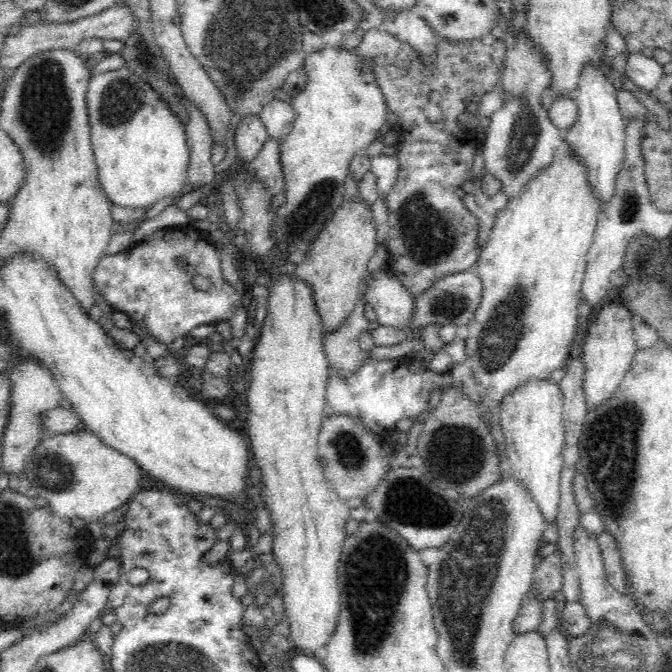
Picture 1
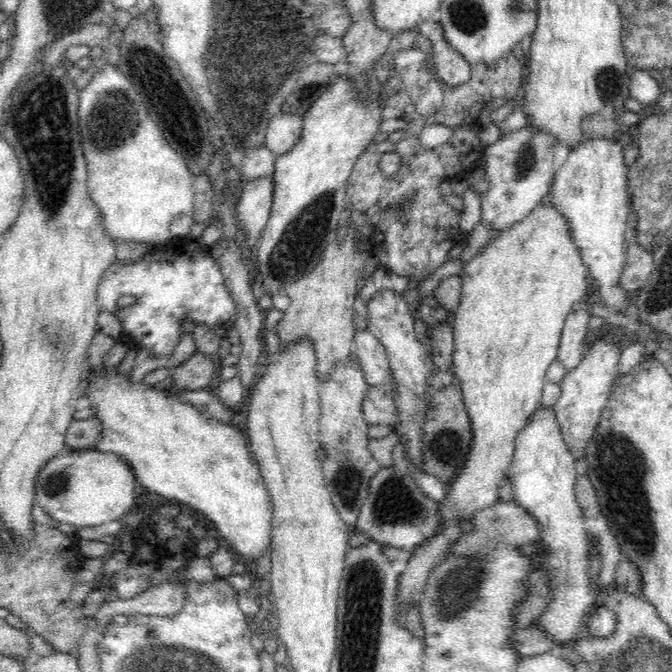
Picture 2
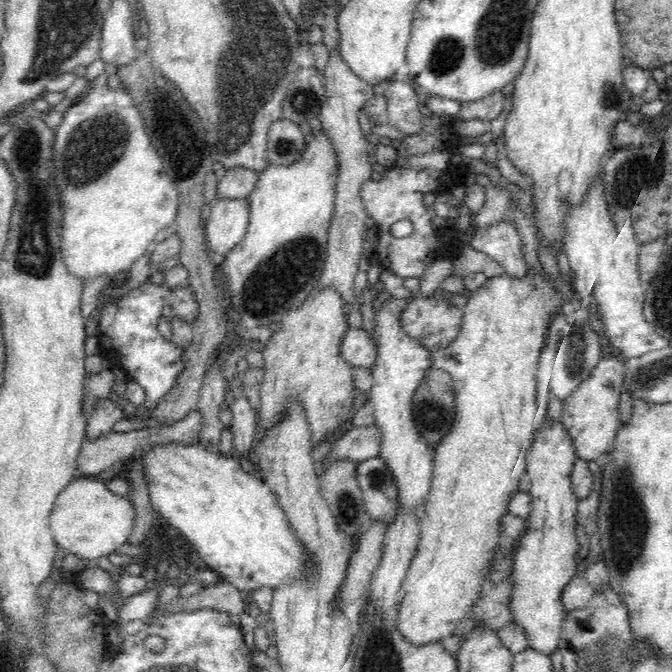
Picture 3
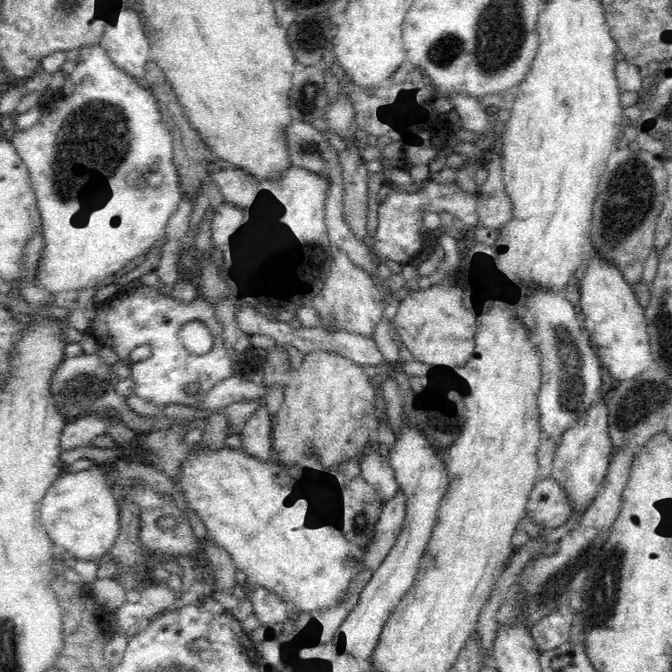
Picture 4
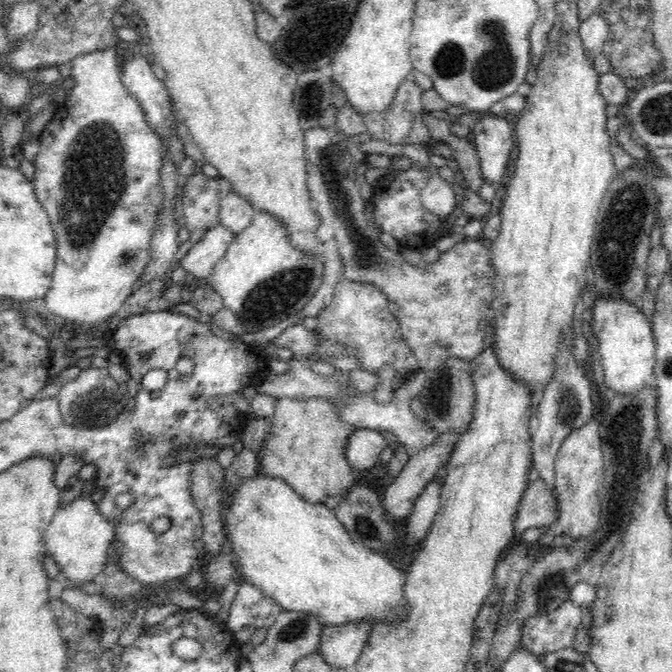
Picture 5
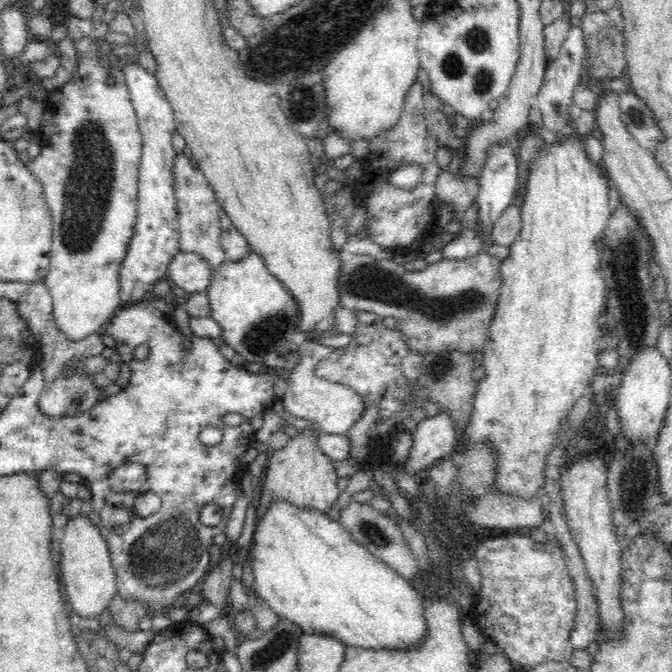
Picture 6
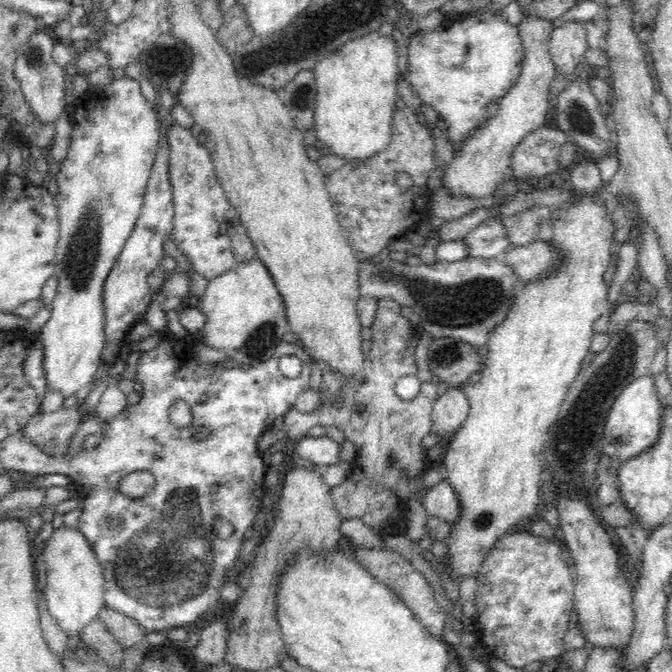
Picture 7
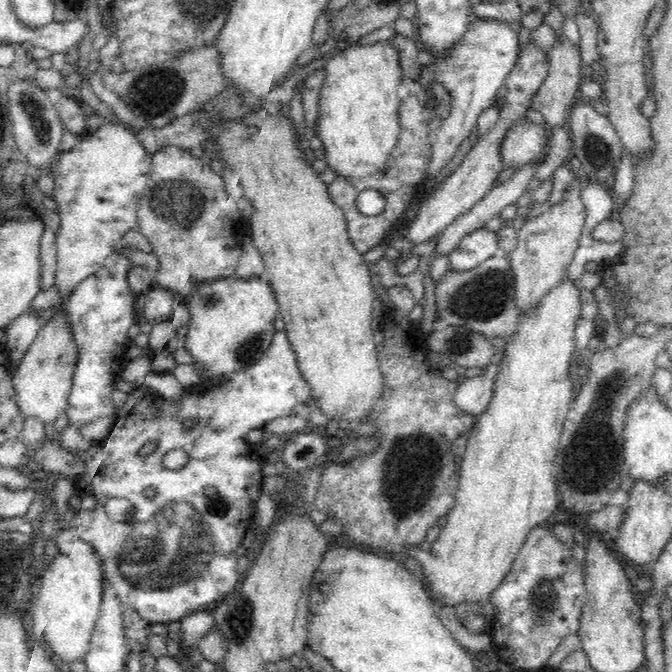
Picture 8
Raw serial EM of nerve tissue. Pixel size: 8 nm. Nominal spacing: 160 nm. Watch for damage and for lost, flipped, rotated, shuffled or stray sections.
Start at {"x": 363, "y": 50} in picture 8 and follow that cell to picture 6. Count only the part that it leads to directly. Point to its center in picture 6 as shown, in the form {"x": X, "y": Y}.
{"x": 371, "y": 75}

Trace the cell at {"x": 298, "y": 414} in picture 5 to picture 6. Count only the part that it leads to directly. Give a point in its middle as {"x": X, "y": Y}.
{"x": 299, "y": 472}

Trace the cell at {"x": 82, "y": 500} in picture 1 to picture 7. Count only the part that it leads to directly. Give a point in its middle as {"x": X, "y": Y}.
{"x": 74, "y": 592}

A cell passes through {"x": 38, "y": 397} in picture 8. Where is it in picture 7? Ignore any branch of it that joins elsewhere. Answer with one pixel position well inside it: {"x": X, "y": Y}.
{"x": 115, "y": 139}

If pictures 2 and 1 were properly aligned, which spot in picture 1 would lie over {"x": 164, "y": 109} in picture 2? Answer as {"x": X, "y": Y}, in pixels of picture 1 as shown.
{"x": 165, "y": 103}

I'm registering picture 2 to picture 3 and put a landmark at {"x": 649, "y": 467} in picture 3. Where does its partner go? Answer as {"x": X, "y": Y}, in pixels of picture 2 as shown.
{"x": 646, "y": 482}

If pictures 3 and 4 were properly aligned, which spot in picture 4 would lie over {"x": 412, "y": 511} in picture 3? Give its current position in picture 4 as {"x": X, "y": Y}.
{"x": 423, "y": 516}

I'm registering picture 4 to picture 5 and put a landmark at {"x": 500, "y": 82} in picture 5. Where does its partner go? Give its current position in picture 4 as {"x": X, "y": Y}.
{"x": 498, "y": 79}

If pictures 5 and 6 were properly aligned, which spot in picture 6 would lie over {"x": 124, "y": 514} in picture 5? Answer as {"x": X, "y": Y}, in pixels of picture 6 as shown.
{"x": 129, "y": 515}

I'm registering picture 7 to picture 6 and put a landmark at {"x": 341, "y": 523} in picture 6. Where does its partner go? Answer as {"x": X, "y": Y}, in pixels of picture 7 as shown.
{"x": 349, "y": 543}

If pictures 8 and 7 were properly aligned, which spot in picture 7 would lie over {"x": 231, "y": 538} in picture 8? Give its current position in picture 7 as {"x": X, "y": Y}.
{"x": 229, "y": 560}

